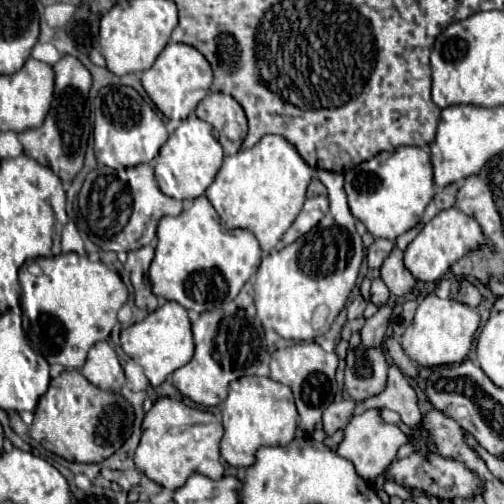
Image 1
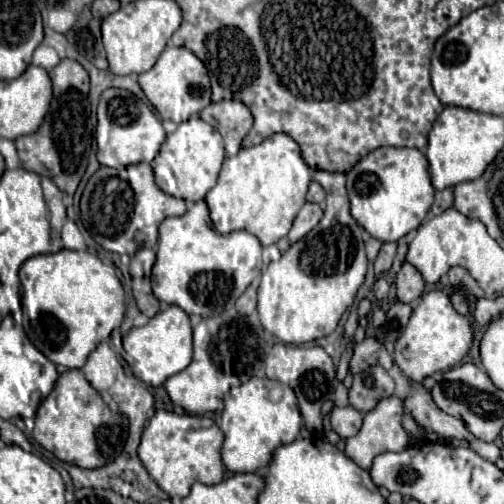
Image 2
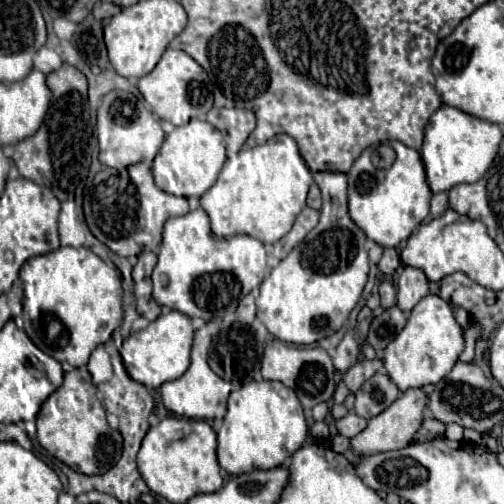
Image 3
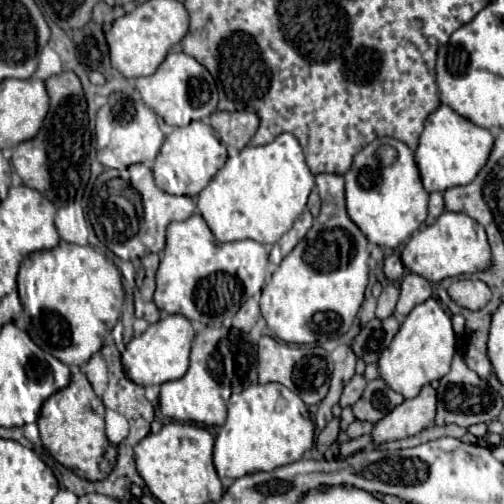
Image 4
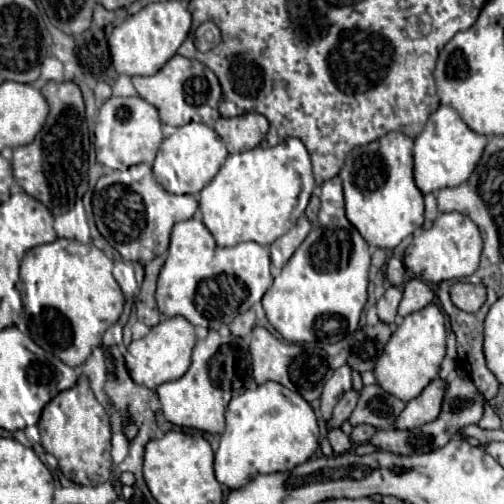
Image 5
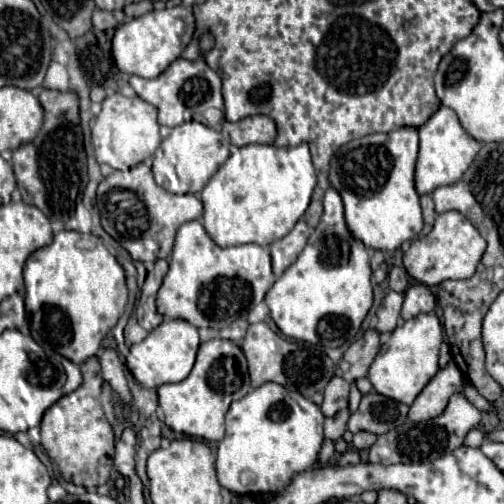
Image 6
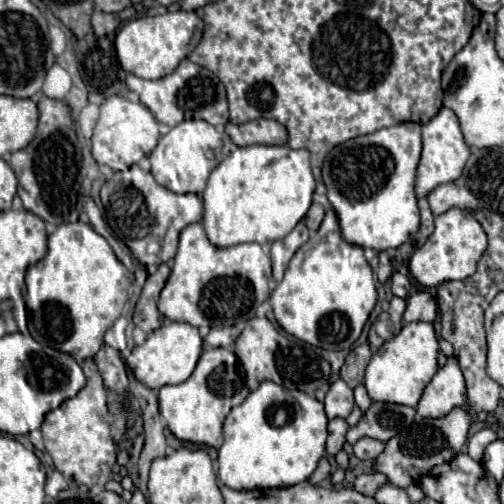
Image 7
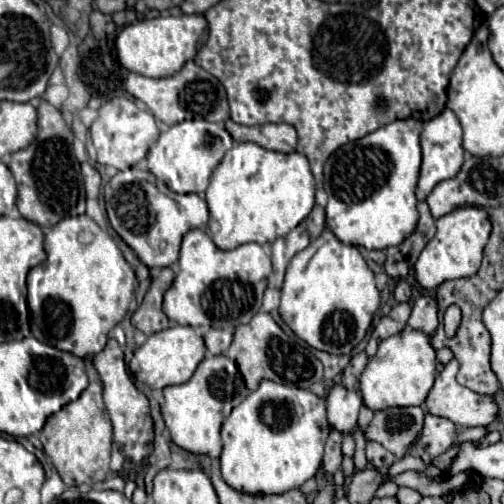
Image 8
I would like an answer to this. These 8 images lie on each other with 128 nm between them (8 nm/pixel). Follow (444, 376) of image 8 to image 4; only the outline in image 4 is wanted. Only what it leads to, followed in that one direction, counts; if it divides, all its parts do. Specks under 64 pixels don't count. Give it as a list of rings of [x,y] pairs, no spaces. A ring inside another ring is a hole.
[[[424,386],[416,398],[404,400],[392,412],[388,412],[384,420],[378,420],[374,424],[372,442],[386,444],[392,440],[414,436],[424,428],[432,426],[434,416],[436,416],[436,390],[432,386]]]

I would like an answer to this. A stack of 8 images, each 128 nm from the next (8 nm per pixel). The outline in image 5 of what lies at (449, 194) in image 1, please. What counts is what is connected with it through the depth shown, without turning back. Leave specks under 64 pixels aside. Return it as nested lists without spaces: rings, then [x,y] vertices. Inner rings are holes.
[[[426,194],[424,196],[426,200],[426,222],[424,222],[424,228],[430,228],[432,222],[438,218],[438,206],[436,206],[436,196],[434,194]]]

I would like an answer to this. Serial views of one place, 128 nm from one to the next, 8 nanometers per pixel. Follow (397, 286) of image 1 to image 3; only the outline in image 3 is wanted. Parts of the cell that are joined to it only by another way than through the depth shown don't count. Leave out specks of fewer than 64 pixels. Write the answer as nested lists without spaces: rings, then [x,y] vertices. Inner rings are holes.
[[[404,266],[398,276],[398,296],[396,304],[400,310],[410,312],[428,294],[428,280],[422,270]]]

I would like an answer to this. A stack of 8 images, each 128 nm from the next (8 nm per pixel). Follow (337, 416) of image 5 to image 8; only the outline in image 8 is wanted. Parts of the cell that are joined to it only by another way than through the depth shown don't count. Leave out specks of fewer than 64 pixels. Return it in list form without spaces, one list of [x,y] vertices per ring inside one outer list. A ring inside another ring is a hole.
[[[332,430],[330,436],[328,436],[328,442],[326,442],[326,450],[324,450],[324,470],[328,474],[334,474],[340,464],[342,464],[342,450],[340,450],[340,444],[342,444],[342,434]]]

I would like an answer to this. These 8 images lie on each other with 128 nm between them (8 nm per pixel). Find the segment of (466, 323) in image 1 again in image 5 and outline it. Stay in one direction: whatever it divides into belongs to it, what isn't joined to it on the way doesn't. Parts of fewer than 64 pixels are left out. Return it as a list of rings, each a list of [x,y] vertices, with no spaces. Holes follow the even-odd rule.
[[[428,304],[422,310],[406,316],[404,322],[396,328],[374,368],[376,382],[386,392],[408,402],[416,398],[434,378],[438,378],[444,356],[446,356],[446,318],[436,304]]]

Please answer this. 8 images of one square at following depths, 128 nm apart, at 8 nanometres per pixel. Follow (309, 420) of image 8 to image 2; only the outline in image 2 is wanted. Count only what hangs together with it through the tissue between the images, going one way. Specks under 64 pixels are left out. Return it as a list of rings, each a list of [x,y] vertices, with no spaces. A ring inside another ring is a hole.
[[[250,378],[230,388],[224,400],[220,430],[224,432],[222,462],[232,472],[260,472],[268,466],[272,452],[280,444],[290,444],[300,434],[302,416],[292,388],[270,378]]]

